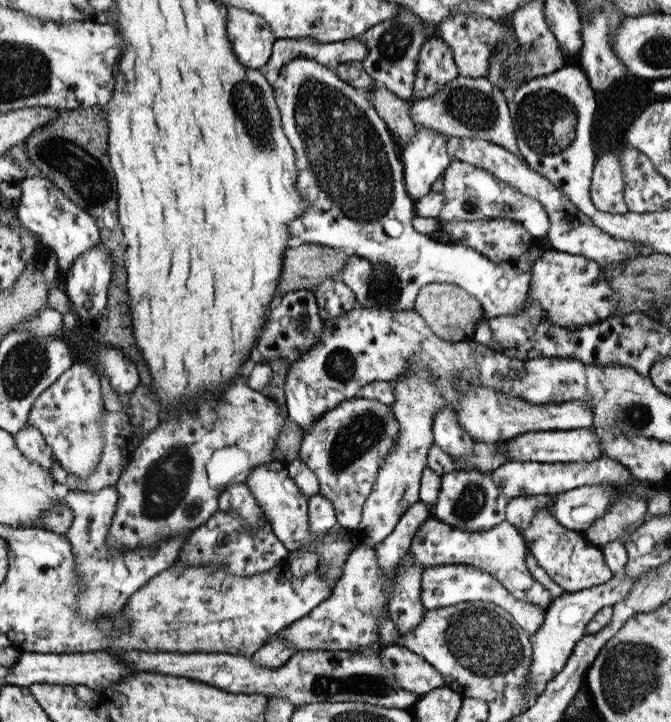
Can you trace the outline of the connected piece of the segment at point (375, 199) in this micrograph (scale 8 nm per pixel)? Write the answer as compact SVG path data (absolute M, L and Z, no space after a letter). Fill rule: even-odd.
M303 56L291 60L282 67L272 88L281 114L284 134L295 152L294 188L300 194L302 202L306 203L306 213L290 222L288 226L290 240L293 244L322 245L341 250L345 254L356 254L372 263L382 262L387 264L397 278L398 302L390 302L390 306L386 306L386 302L378 300L360 300L360 294L354 292L357 305L392 312L410 311L422 287L433 282L447 282L461 286L476 297L488 320L524 317L524 312L529 308L531 268L534 264L534 260L530 259L530 253L524 253L515 264L492 262L465 245L440 244L417 232L413 228L416 209L414 200L407 194L405 186L406 170L401 161L401 148L362 89L354 88L344 82L335 71Z

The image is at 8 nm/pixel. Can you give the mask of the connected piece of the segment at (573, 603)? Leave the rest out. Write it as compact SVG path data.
M622 574L614 575L608 582L578 592L562 593L552 601L543 620L543 625L530 636L533 648L532 663L530 663L530 675L528 675L528 688L536 688L542 692L546 684L556 674L562 672L566 662L574 650L576 643L586 635L587 622L605 606L612 606L616 601L622 600L639 579L630 578Z

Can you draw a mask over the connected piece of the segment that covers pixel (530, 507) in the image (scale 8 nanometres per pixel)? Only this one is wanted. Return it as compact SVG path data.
M530 495L510 499L505 508L505 520L513 524L521 532L536 516L539 508L548 508L555 503L555 495Z

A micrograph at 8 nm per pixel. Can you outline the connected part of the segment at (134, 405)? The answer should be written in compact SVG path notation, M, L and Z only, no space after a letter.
M140 383L131 393L115 391L115 394L122 402L122 409L119 412L103 410L101 430L103 430L104 450L102 450L101 461L97 464L96 470L87 479L81 479L78 475L69 473L56 459L52 459L51 476L55 482L66 484L69 489L78 489L85 493L98 493L106 486L113 486L142 439L159 425L161 406L157 398L150 394L148 386Z

